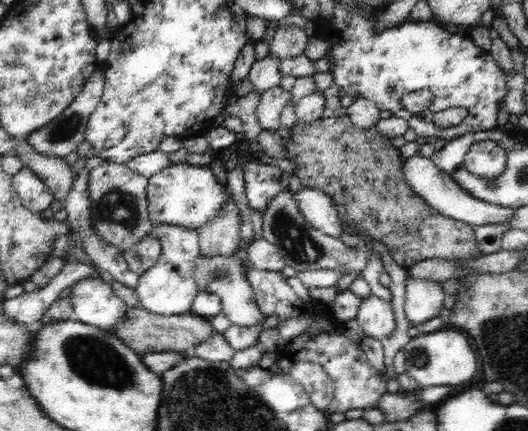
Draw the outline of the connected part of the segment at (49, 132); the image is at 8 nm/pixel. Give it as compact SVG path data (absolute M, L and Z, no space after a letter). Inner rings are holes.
M97 68L92 77L84 83L82 91L76 96L76 99L70 103L70 105L56 117L52 119L48 125L40 127L30 133L26 140L28 140L28 146L32 146L36 152L48 156L60 156L64 158L66 155L70 155L72 152L77 151L78 145L84 141L84 135L86 133L87 123L90 119L91 113L96 109L102 92L105 86L105 70Z

